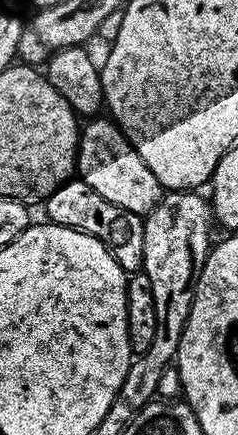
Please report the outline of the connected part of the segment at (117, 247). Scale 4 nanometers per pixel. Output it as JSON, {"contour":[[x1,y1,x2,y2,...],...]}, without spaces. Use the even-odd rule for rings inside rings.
{"contour":[[77,178,67,180,65,184,47,196,44,207,46,207,45,219,49,223,80,230,84,234,96,237,114,255,123,272,133,274,142,271,143,217,116,206,116,202,108,202,108,198,96,194,96,190,92,190,92,186,88,186]]}

